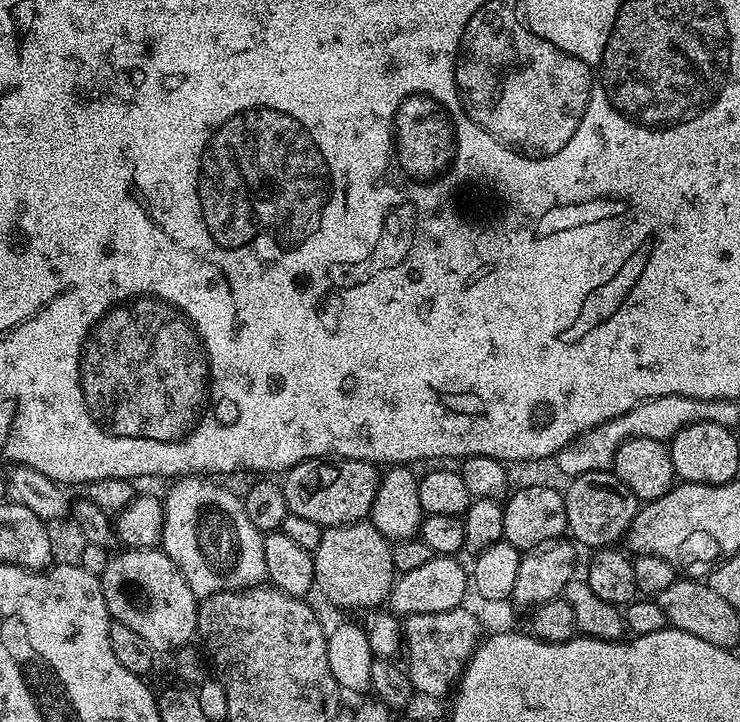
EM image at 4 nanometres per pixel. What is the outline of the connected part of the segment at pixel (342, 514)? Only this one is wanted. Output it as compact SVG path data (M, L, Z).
M304 460L298 466L288 469L283 477L286 506L291 515L310 518L310 522L318 522L323 529L367 520L372 515L374 494L378 494L381 475L377 465L365 460Z

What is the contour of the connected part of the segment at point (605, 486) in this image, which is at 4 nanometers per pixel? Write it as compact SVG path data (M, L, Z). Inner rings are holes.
M615 471L571 477L563 494L568 532L577 545L585 544L588 550L595 550L615 545L627 537L628 527L632 525L632 519L638 511L638 501L635 494L617 478Z

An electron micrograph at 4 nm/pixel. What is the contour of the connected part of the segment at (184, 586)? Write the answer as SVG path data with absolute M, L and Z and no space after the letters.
M159 547L130 548L117 551L109 559L106 570L99 577L102 594L106 598L108 615L113 620L122 622L122 626L130 626L130 630L136 631L140 637L146 638L146 642L157 653L168 652L171 648L176 648L175 650L183 649L187 645L184 643L191 636L193 639L197 635L196 610L198 597L190 590L186 578L178 570L176 563Z

